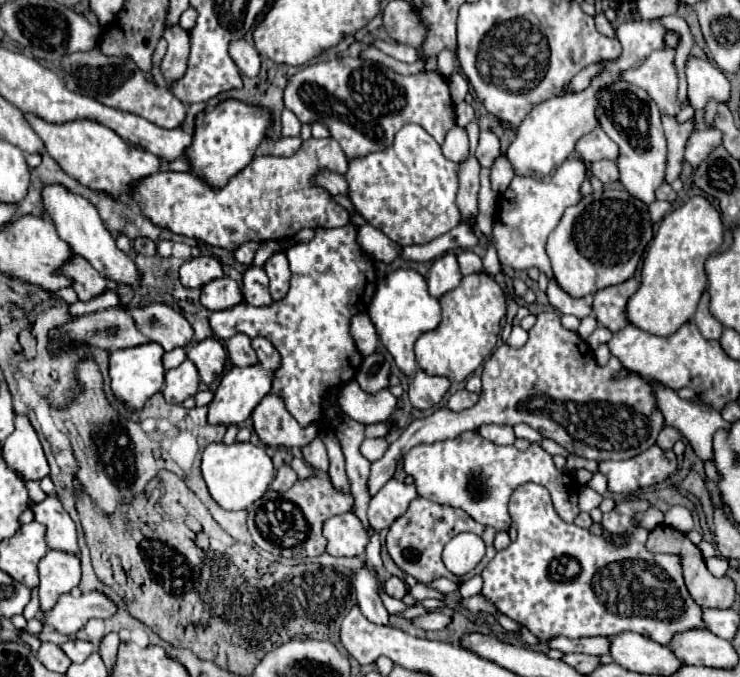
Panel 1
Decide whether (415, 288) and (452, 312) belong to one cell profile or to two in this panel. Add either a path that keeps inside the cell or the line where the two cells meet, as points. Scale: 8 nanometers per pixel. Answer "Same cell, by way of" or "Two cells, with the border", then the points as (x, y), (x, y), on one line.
Two cells, with the border (418, 369), (414, 346), (417, 339), (423, 336), (423, 333), (433, 331), (442, 321), (442, 309), (439, 300)

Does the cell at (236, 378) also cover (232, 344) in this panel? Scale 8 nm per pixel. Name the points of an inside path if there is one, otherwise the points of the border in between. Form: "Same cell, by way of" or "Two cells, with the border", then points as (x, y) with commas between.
Two cells, with the border (233, 367), (249, 368), (250, 366), (256, 365), (258, 363), (258, 357), (255, 353), (255, 350), (253, 349), (253, 346), (251, 345), (251, 339)

